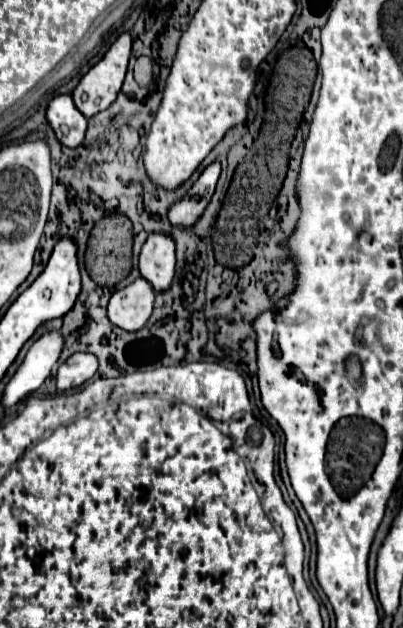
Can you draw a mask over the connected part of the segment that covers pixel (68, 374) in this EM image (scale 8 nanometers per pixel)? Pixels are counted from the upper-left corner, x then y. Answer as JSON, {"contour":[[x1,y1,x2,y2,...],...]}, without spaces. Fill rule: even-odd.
{"contour":[[74,353,58,369,56,375,58,391,66,391,86,383,96,375,96,371,98,371,98,361,94,353]]}

